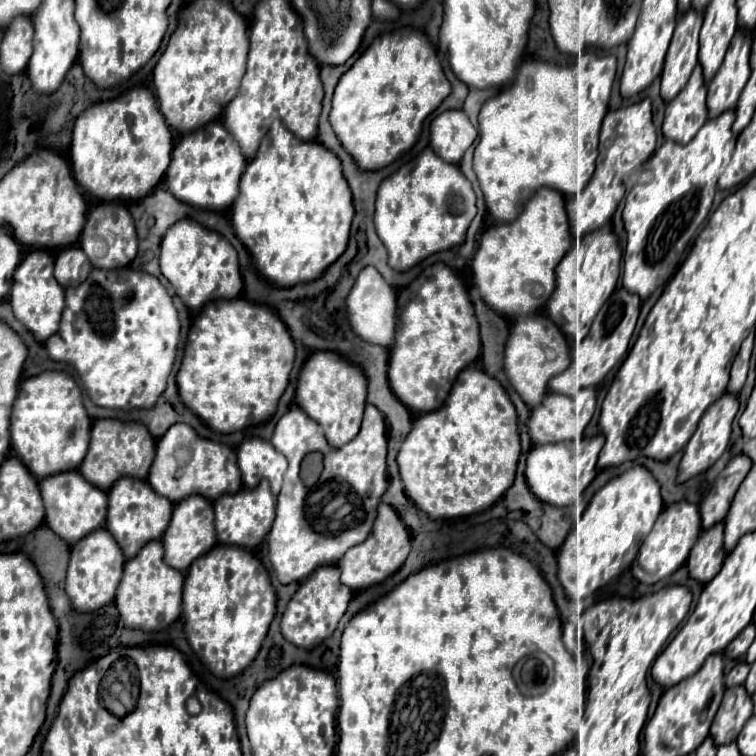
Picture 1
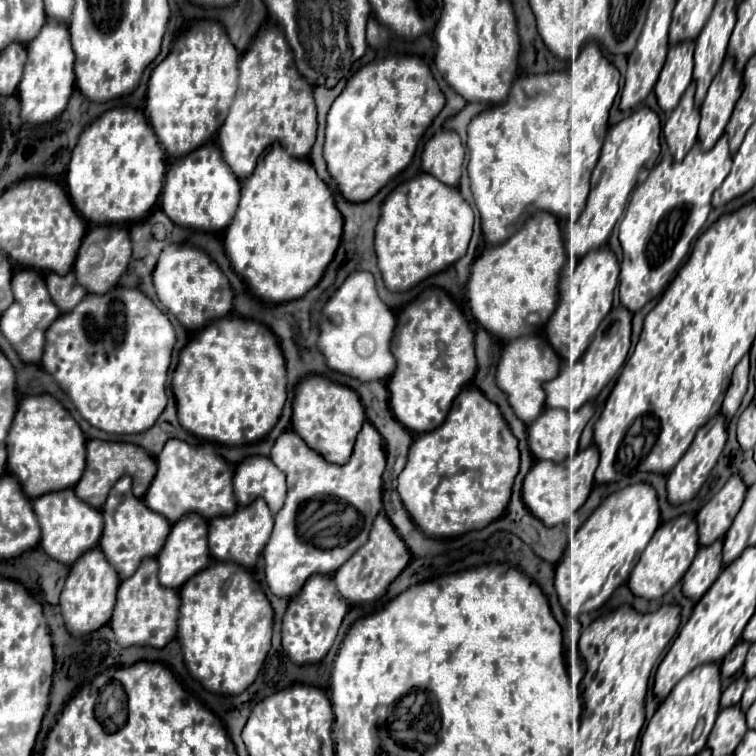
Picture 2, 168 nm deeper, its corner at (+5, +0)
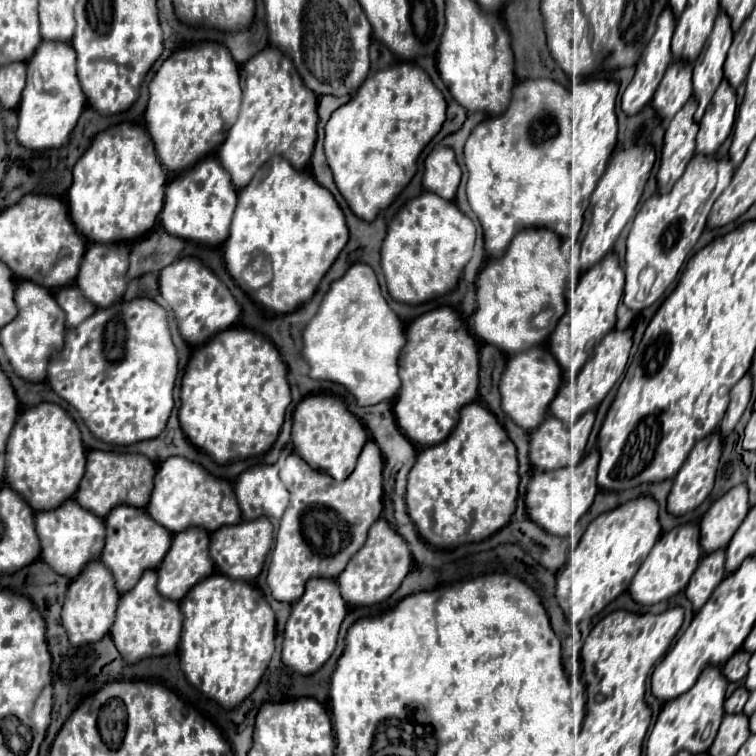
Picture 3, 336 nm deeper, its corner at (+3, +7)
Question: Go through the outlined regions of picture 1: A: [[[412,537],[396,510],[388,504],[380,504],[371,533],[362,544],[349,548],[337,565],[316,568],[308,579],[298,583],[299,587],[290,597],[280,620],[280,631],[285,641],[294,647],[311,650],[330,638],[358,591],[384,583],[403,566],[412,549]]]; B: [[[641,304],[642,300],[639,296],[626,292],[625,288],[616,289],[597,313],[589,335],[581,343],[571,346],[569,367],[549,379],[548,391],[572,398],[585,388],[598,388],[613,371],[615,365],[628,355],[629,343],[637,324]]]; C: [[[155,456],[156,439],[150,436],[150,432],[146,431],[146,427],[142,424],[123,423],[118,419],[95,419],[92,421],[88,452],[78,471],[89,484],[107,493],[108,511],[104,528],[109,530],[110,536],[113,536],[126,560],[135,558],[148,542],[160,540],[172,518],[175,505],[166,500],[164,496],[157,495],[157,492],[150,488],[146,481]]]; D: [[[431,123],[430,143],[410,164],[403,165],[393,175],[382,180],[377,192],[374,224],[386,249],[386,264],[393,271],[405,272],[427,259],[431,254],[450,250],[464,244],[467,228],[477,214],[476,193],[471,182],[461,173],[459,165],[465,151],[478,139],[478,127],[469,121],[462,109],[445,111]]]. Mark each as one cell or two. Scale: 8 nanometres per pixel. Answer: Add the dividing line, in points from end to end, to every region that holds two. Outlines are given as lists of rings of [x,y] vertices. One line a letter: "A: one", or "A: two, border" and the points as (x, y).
A: two, border (336, 565), (339, 571), (339, 580), (354, 594)
B: one
C: two, border (145, 481), (127, 476), (120, 477), (105, 492)
D: two, border (429, 147), (442, 159), (457, 165)

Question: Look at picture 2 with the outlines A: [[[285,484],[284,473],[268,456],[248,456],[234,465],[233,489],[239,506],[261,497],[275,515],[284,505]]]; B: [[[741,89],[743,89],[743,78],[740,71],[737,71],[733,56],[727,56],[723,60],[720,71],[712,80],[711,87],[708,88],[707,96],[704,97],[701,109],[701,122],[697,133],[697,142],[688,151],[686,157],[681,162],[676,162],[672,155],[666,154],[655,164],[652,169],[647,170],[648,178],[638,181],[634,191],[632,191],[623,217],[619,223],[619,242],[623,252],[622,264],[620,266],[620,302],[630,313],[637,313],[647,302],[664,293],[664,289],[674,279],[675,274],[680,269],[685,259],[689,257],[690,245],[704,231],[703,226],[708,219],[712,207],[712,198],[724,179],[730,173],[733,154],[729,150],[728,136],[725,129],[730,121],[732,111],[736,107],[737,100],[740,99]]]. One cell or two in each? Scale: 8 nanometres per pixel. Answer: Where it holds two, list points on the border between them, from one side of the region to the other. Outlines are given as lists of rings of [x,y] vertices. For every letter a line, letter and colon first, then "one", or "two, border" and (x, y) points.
A: one
B: two, border (724, 132), (706, 150), (697, 140)

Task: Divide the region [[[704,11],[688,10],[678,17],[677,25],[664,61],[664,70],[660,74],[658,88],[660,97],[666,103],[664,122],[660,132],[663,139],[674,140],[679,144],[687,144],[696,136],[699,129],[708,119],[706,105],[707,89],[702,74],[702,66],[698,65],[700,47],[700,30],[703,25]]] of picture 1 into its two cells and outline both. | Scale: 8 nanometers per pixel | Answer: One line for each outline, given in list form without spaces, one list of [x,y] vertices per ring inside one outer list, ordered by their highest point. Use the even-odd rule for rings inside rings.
[[[688,10],[678,17],[677,25],[660,74],[658,88],[664,103],[669,103],[679,95],[689,80],[694,68],[698,66],[700,30],[704,11]]]
[[[698,65],[679,95],[666,103],[661,138],[674,140],[679,144],[691,142],[708,119],[707,89],[702,66]]]

